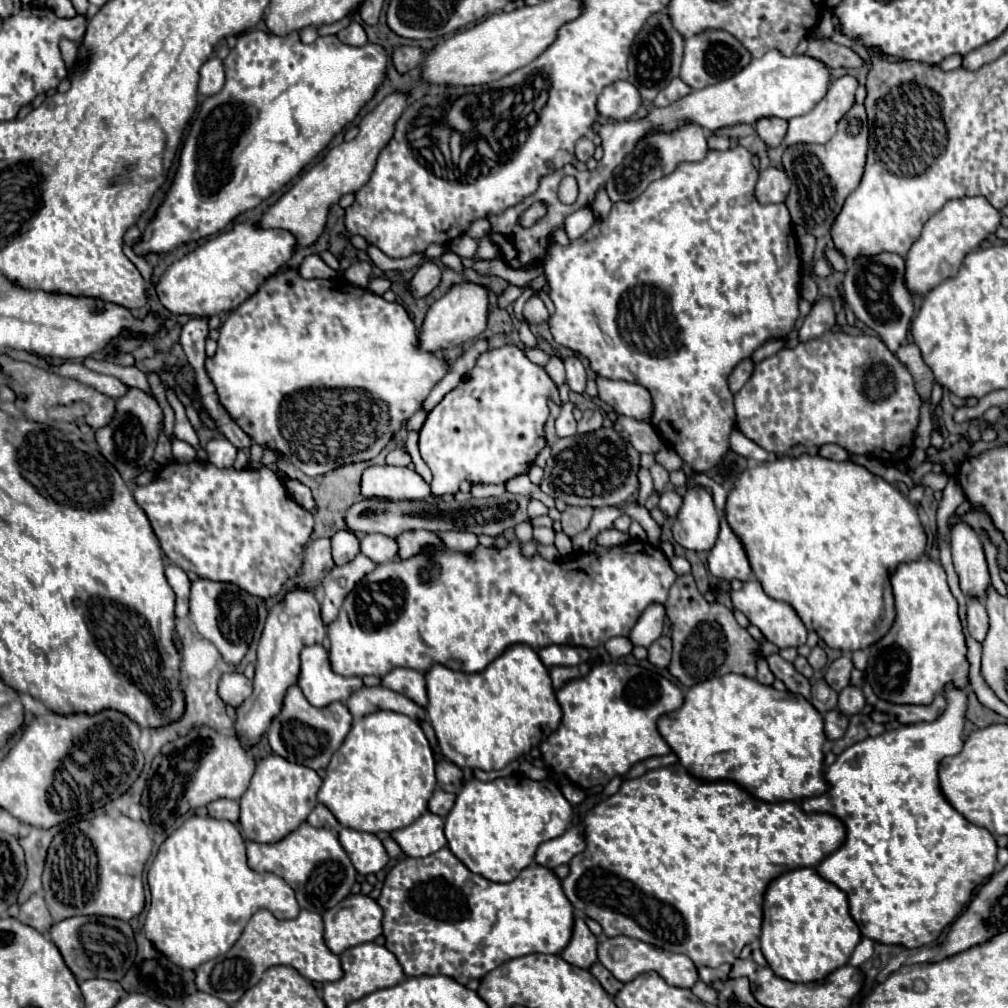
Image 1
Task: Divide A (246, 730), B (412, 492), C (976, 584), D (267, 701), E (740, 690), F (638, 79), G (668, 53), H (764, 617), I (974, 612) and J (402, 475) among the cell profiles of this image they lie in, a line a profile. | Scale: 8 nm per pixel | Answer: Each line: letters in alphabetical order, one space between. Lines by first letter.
A D
B J
C
E
F G
H
I

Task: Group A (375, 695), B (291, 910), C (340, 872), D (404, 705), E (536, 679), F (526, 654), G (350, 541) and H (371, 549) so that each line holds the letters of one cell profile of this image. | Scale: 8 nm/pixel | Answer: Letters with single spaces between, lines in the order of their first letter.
A D
B
C
E F
G
H

